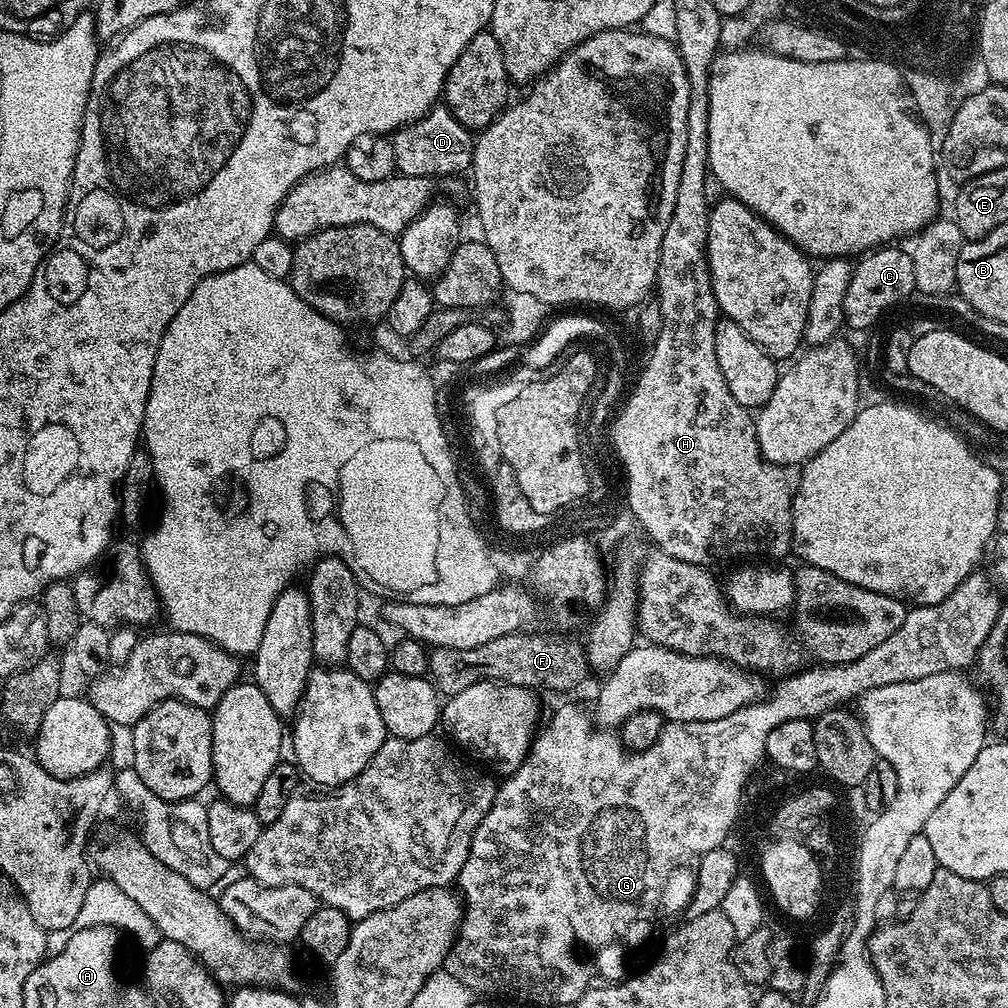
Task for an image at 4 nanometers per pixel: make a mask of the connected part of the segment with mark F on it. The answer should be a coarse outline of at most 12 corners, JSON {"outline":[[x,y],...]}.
{"outline":[[511,632],[431,649],[439,695],[483,680],[568,692],[590,676],[583,643]]}

